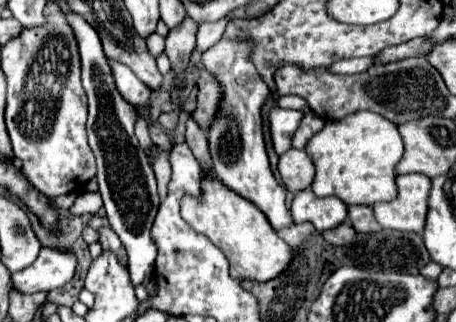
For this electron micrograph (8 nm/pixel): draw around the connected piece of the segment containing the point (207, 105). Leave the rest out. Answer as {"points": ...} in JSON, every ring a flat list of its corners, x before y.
{"points":[[206,70,198,72,196,86,198,86,198,106,194,110,194,118,206,132,210,128,210,118,214,118,214,110,218,110,218,98,222,94,222,88,218,86,218,82,214,82,214,78,210,78]]}

